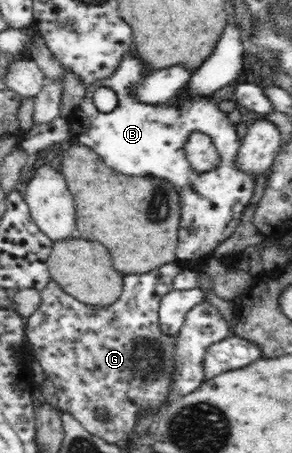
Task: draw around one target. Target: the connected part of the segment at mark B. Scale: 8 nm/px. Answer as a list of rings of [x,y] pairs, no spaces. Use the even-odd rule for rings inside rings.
[[[132,51],[126,54],[128,57],[121,57],[120,63],[112,75],[106,77],[106,81],[97,80],[96,83],[86,87],[81,104],[71,112],[66,120],[74,139],[82,146],[93,150],[98,157],[102,157],[106,161],[106,166],[114,169],[114,172],[121,175],[152,175],[152,177],[168,181],[176,191],[180,191],[180,207],[184,211],[180,217],[176,255],[180,264],[190,268],[198,261],[202,261],[204,256],[208,256],[220,243],[230,239],[230,235],[234,235],[242,219],[243,211],[254,196],[257,178],[238,170],[237,155],[241,149],[241,141],[236,134],[236,125],[228,119],[228,113],[216,108],[217,97],[194,96],[189,100],[169,101],[162,104],[140,101],[132,94],[132,89],[142,77],[150,73],[150,69],[140,59],[134,59]],[[100,87],[108,87],[117,95],[118,103],[114,110],[102,112],[94,106],[92,95]],[[196,130],[211,137],[220,156],[220,163],[214,169],[204,173],[194,169],[185,155],[186,138],[191,131]]]

